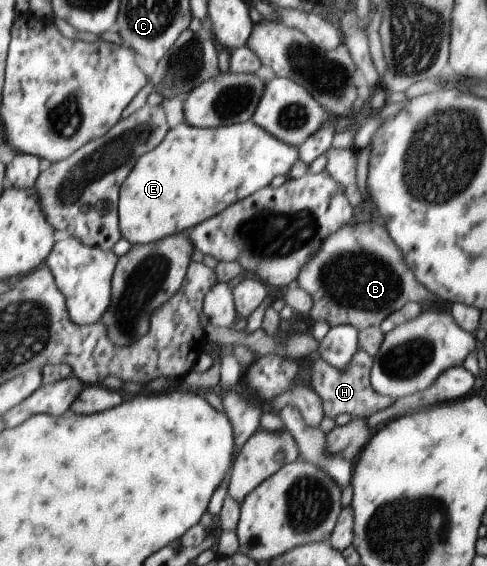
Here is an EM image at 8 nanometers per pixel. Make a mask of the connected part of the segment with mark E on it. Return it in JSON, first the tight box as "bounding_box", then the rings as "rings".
{"bounding_box":[117,119,298,245],"rings":[[[252,119],[219,127],[193,127],[182,122],[170,129],[165,140],[155,150],[144,154],[120,190],[117,209],[120,229],[131,245],[151,244],[178,233],[186,232],[200,222],[221,213],[229,205],[265,188],[278,176],[289,172],[298,160],[298,148],[279,142]]]}

